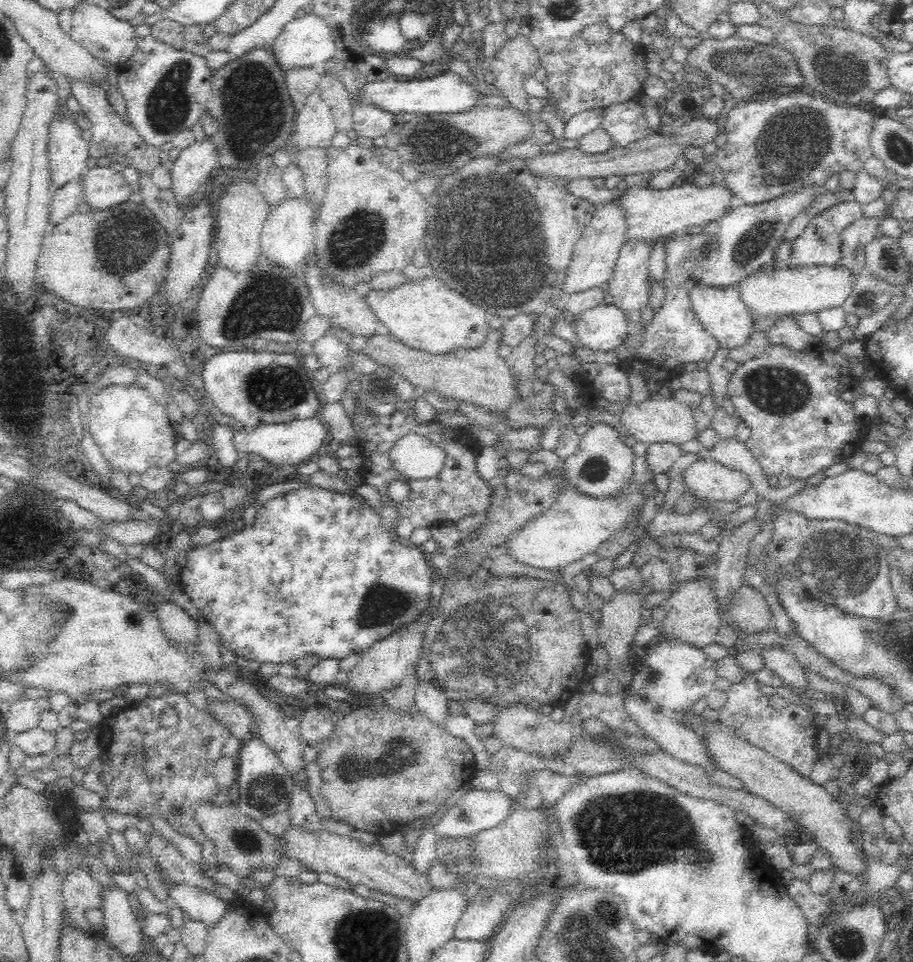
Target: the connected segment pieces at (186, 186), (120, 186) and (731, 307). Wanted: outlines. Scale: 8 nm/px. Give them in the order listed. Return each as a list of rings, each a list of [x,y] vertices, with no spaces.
[[[211,137],[194,140],[180,152],[176,161],[169,164],[172,175],[174,197],[178,206],[192,206],[192,196],[210,180],[218,165],[219,156]]]
[[[98,166],[88,169],[83,181],[84,200],[96,211],[103,211],[126,202],[131,189],[118,166]]]
[[[696,281],[696,284],[688,290],[688,299],[704,330],[718,341],[719,348],[731,349],[746,344],[748,337],[754,331],[754,320],[749,317],[740,299],[740,293],[735,287],[717,288]]]

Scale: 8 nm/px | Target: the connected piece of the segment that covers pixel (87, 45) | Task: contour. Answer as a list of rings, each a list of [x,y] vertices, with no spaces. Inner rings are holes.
[[[78,1],[71,10],[69,38],[85,48],[92,56],[104,64],[115,67],[125,63],[137,50],[138,41],[130,22],[120,20],[106,9],[86,1]]]

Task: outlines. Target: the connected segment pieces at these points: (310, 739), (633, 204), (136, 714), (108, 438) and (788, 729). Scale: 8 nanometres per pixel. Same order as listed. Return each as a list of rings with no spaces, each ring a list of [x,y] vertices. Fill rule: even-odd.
[[[310,706],[298,720],[301,740],[312,747],[318,747],[335,731],[334,715],[326,706]]]
[[[688,177],[666,189],[652,189],[633,182],[627,186],[622,201],[628,224],[627,242],[644,240],[650,245],[660,238],[674,237],[674,232],[685,232],[690,227],[706,226],[724,219],[738,203],[732,189],[723,182],[721,186],[713,182],[698,186]]]
[[[167,692],[161,696],[146,696],[144,700],[140,700],[140,702],[136,702],[132,708],[126,711],[117,712],[112,716],[110,713],[106,714],[106,720],[100,724],[102,726],[102,730],[106,732],[106,734],[102,734],[102,738],[106,740],[106,746],[108,746],[108,750],[110,753],[116,753],[123,757],[123,762],[112,770],[108,770],[108,768],[104,767],[102,773],[100,774],[100,778],[102,778],[102,782],[104,782],[104,786],[108,789],[108,800],[106,802],[102,801],[101,806],[99,807],[100,814],[101,808],[104,807],[110,808],[112,811],[116,811],[122,814],[140,814],[142,816],[158,816],[164,820],[166,820],[174,830],[178,831],[182,836],[188,836],[190,839],[195,840],[198,844],[202,845],[206,836],[200,830],[198,823],[193,819],[193,810],[191,806],[196,801],[206,801],[206,800],[215,800],[216,803],[220,803],[217,801],[218,793],[220,792],[221,787],[217,786],[213,770],[214,764],[218,762],[218,759],[222,757],[222,749],[224,748],[226,741],[230,739],[232,736],[230,735],[230,731],[228,728],[224,726],[224,724],[220,723],[216,718],[212,716],[206,715],[202,710],[198,710],[195,708],[188,700],[187,696],[180,693],[175,692]],[[166,708],[173,708],[176,710],[176,714],[178,714],[178,722],[174,724],[174,726],[170,726],[170,728],[166,728],[166,726],[162,726],[162,722],[160,721],[160,714],[166,710]]]
[[[130,383],[109,384],[98,394],[92,393],[87,406],[86,425],[107,465],[124,476],[142,474],[150,467],[168,467],[176,458],[174,425],[166,407],[146,388]]]
[[[748,672],[741,681],[732,683],[726,694],[727,702],[720,710],[718,722],[732,728],[748,743],[764,749],[779,762],[792,768],[792,771],[808,778],[815,763],[822,759],[822,755],[814,749],[814,740],[820,728],[816,725],[812,712],[800,703],[788,703],[786,708],[775,710],[770,705],[770,698],[760,692],[760,683],[754,672]]]

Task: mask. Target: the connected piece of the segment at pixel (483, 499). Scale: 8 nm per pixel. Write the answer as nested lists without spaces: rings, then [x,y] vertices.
[[[466,450],[466,466],[464,462],[456,462],[458,458],[452,458],[450,454],[445,456],[442,470],[434,476],[427,478],[426,482],[410,482],[409,502],[393,506],[399,512],[399,522],[396,524],[395,537],[407,542],[416,528],[433,528],[440,524],[453,524],[464,516],[480,515],[485,512],[488,503],[491,502],[492,489],[486,482],[478,478],[475,464],[476,456]]]

